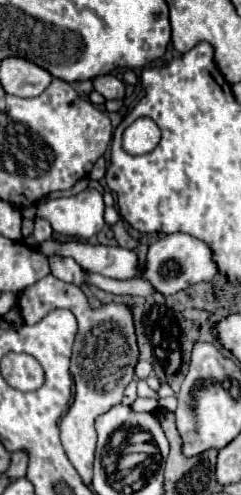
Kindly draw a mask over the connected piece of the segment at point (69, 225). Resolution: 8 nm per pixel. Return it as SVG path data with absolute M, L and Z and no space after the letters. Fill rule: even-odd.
M85 189L77 195L37 205L37 215L45 217L55 233L87 241L105 227L103 209L101 193L97 189Z

